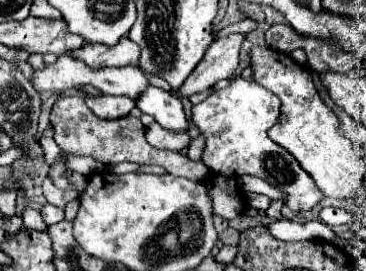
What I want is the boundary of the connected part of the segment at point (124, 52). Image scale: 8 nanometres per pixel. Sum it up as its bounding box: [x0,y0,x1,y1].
[72,37,140,67]

